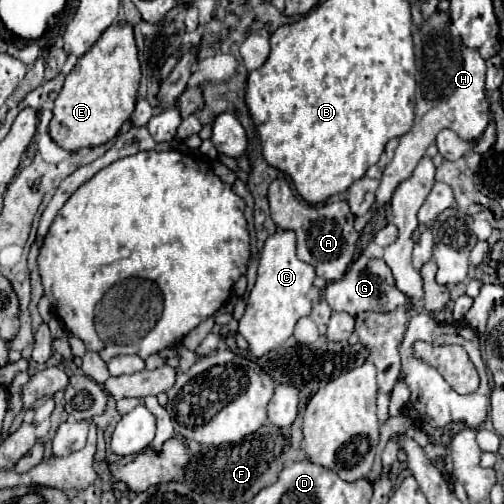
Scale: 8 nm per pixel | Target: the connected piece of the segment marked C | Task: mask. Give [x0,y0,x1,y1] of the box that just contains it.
[239,230,315,356]

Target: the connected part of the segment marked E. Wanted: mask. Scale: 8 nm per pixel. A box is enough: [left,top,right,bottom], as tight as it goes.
[49,24,141,152]

